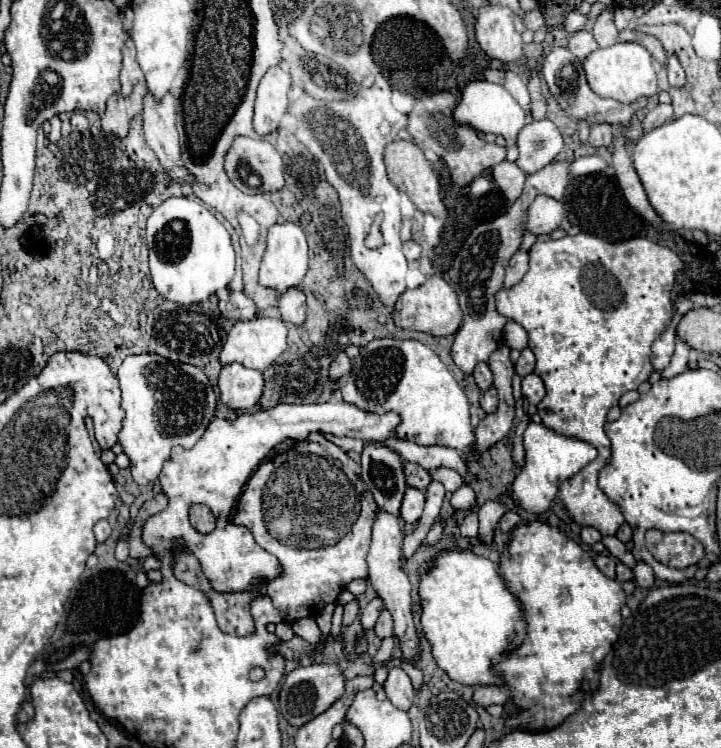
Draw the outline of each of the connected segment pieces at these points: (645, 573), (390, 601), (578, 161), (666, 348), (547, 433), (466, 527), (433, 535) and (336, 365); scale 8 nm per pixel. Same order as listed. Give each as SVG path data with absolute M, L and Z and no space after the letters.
M639 562L639 564L635 566L633 574L635 574L635 582L637 582L637 586L641 586L641 588L651 588L653 582L655 582L653 570L651 570L647 564L643 564L643 562Z
M383 510L377 512L377 520L373 526L373 540L369 546L369 554L367 554L367 564L369 564L369 580L373 584L373 588L377 590L379 596L383 596L385 600L385 608L391 612L393 620L395 620L395 638L399 640L399 648L405 660L419 660L421 656L421 638L417 634L415 622L413 622L413 612L411 612L411 582L407 578L407 574L403 572L403 552L401 552L401 544L403 544L403 534L399 528L399 520Z
M585 156L585 158L575 158L569 164L569 176L577 178L577 176L587 176L587 174L595 174L595 172L603 172L607 168L607 164L599 158L599 156Z
M673 306L673 318L669 330L663 336L659 336L655 340L655 344L653 344L653 358L651 358L651 362L653 362L653 368L657 372L661 372L669 364L669 360L673 356L673 350L675 350L675 326L677 326L677 322L681 318L682 315L678 314L675 306Z
M533 422L525 430L523 444L525 444L525 466L511 486L511 500L516 506L527 510L529 514L547 512L555 502L559 484L569 476L573 476L575 472L579 472L585 464L589 464L597 456L597 450L591 444L575 438L559 436L557 432L545 428L543 424L533 424Z
M467 512L463 524L459 526L459 532L461 532L461 536L465 536L465 538L475 538L475 536L477 536L477 526L479 526L479 522L477 522L477 512Z
M435 522L435 524L431 526L431 530L427 532L423 544L427 544L427 546L435 546L435 544L439 542L439 538L441 538L441 532L443 532L443 524L441 524L441 522Z
M339 352L339 356L335 358L335 362L331 362L329 378L331 378L333 382L339 382L345 374L349 374L349 370L351 370L351 362L349 362L347 354L345 354L345 352Z

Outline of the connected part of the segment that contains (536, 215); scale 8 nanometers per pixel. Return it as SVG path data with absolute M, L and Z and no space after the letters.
M537 196L529 208L525 232L531 232L535 236L551 234L553 230L559 228L563 216L565 216L565 210L561 202L551 200L549 196Z

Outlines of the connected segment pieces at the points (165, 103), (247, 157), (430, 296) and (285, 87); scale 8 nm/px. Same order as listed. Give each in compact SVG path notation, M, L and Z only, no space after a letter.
M147 92L143 98L143 132L147 144L171 172L171 176L175 176L179 182L191 182L179 154L179 136L175 128L177 104L179 98L175 98L171 92L167 92L161 100L155 100L155 96Z
M237 136L225 154L225 172L227 172L229 180L245 194L261 194L261 192L281 190L285 184L281 154L275 150L275 146L271 142L261 140L261 138Z
M431 275L431 278L423 286L419 286L415 290L405 290L397 298L395 310L393 310L393 322L395 322L397 328L419 330L419 332L427 332L427 334L433 334L433 336L455 334L457 328L461 326L461 320L463 320L463 314L461 314L461 308L459 308L457 294L443 280L442 275Z
M273 66L265 72L265 76L259 82L255 100L253 128L257 134L265 136L279 126L279 120L289 104L287 100L289 88L291 88L291 76L283 68Z

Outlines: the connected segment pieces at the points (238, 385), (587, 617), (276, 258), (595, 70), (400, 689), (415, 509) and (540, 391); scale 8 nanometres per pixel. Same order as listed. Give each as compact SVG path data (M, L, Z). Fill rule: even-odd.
M227 364L219 374L221 402L229 408L253 408L263 394L263 374L241 364Z
M545 522L519 524L511 532L507 550L509 552L501 554L501 572L511 592L523 600L529 624L527 640L521 648L495 666L499 676L505 680L505 686L513 692L515 704L525 710L519 718L509 718L507 726L529 730L553 728L579 708L579 700L583 700L583 694L579 692L581 680L587 678L593 688L599 684L599 662L607 656L621 630L621 606L625 604L625 592L617 580L599 572L593 558L577 542Z
M293 222L271 226L267 234L267 248L259 270L259 284L265 288L273 288L275 292L285 292L289 288L299 286L305 272L307 272L307 238L303 228Z
M619 42L609 48L599 48L585 58L583 70L591 90L601 98L613 98L623 104L631 104L639 98L657 94L657 74L653 68L653 56L639 44Z
M391 668L389 670L389 678L383 684L387 698L393 702L393 706L397 706L399 710L409 710L413 704L413 686L411 686L411 678L405 674L403 668Z
M407 488L405 496L403 496L403 502L401 502L401 518L407 522L407 524L415 524L421 514L423 514L423 504L425 504L425 496L421 490L417 488Z
M529 374L521 382L521 392L523 398L527 398L531 404L539 404L545 396L545 384L537 374Z

